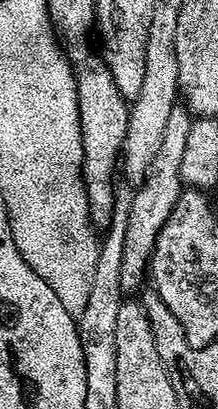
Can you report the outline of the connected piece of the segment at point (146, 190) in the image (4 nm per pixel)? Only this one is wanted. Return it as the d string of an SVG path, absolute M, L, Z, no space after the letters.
M177 103L171 109L169 118L165 122L165 135L161 138L161 147L157 151L156 157L153 158L153 163L149 163L146 179L134 190L121 260L121 287L123 291L135 288L138 290L144 284L144 282L142 283L143 277L145 281L151 264L151 252L157 243L157 235L161 231L161 227L165 227L173 207L179 202L179 196L184 191L181 159L184 158L192 120L192 113L184 104Z

